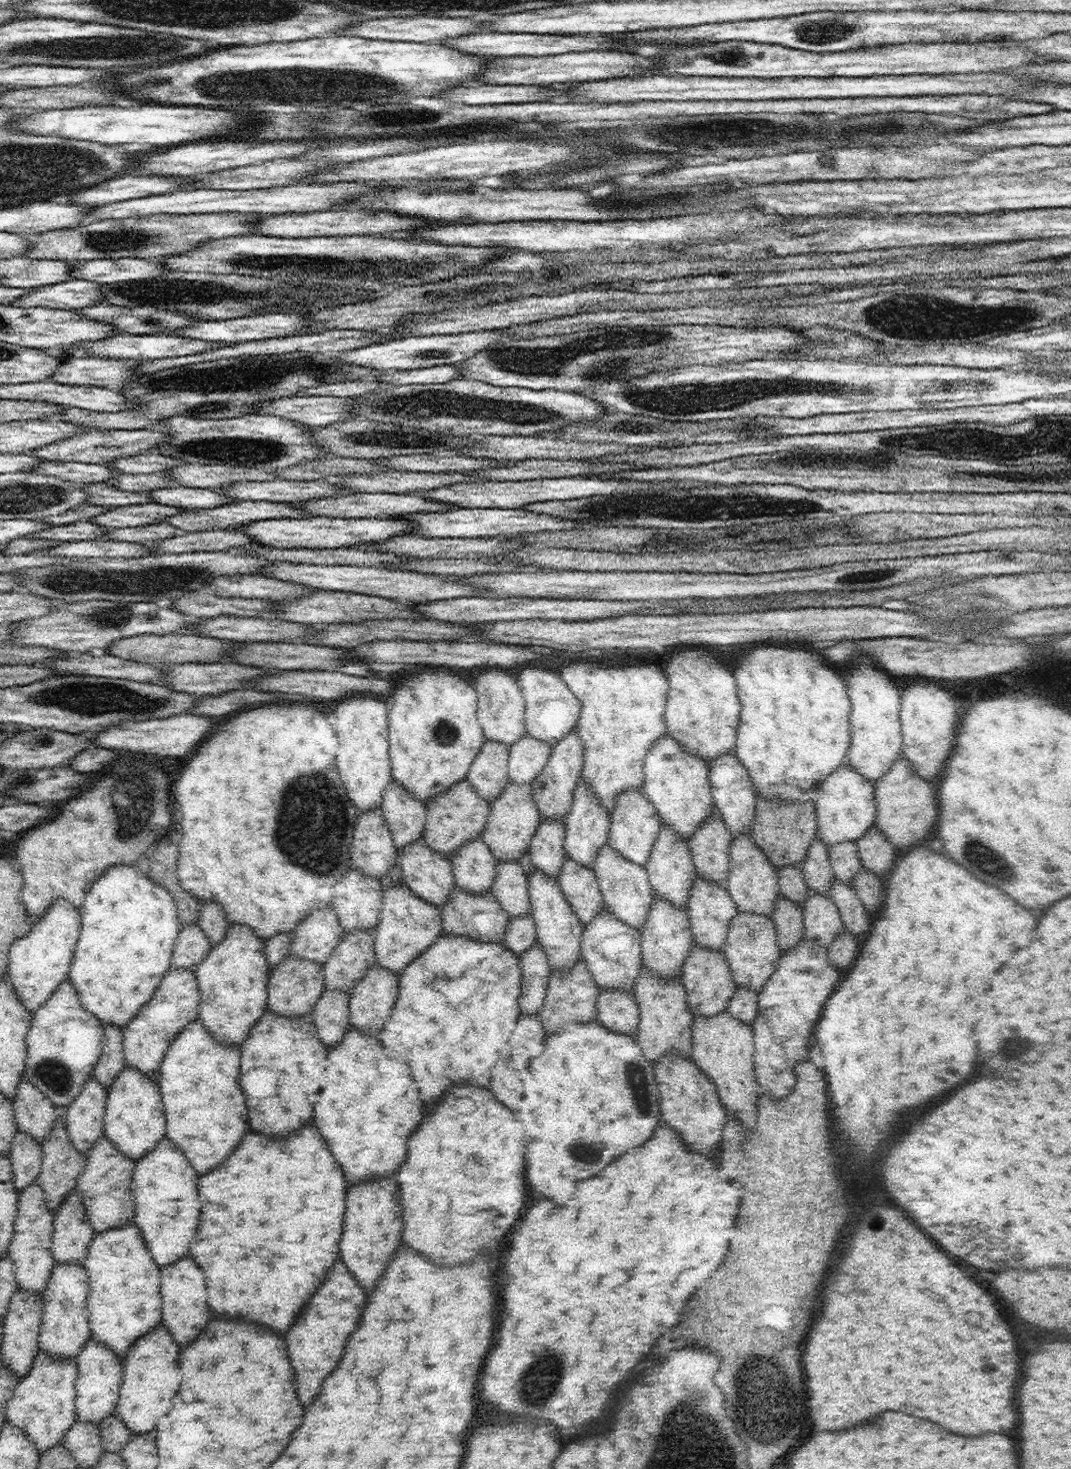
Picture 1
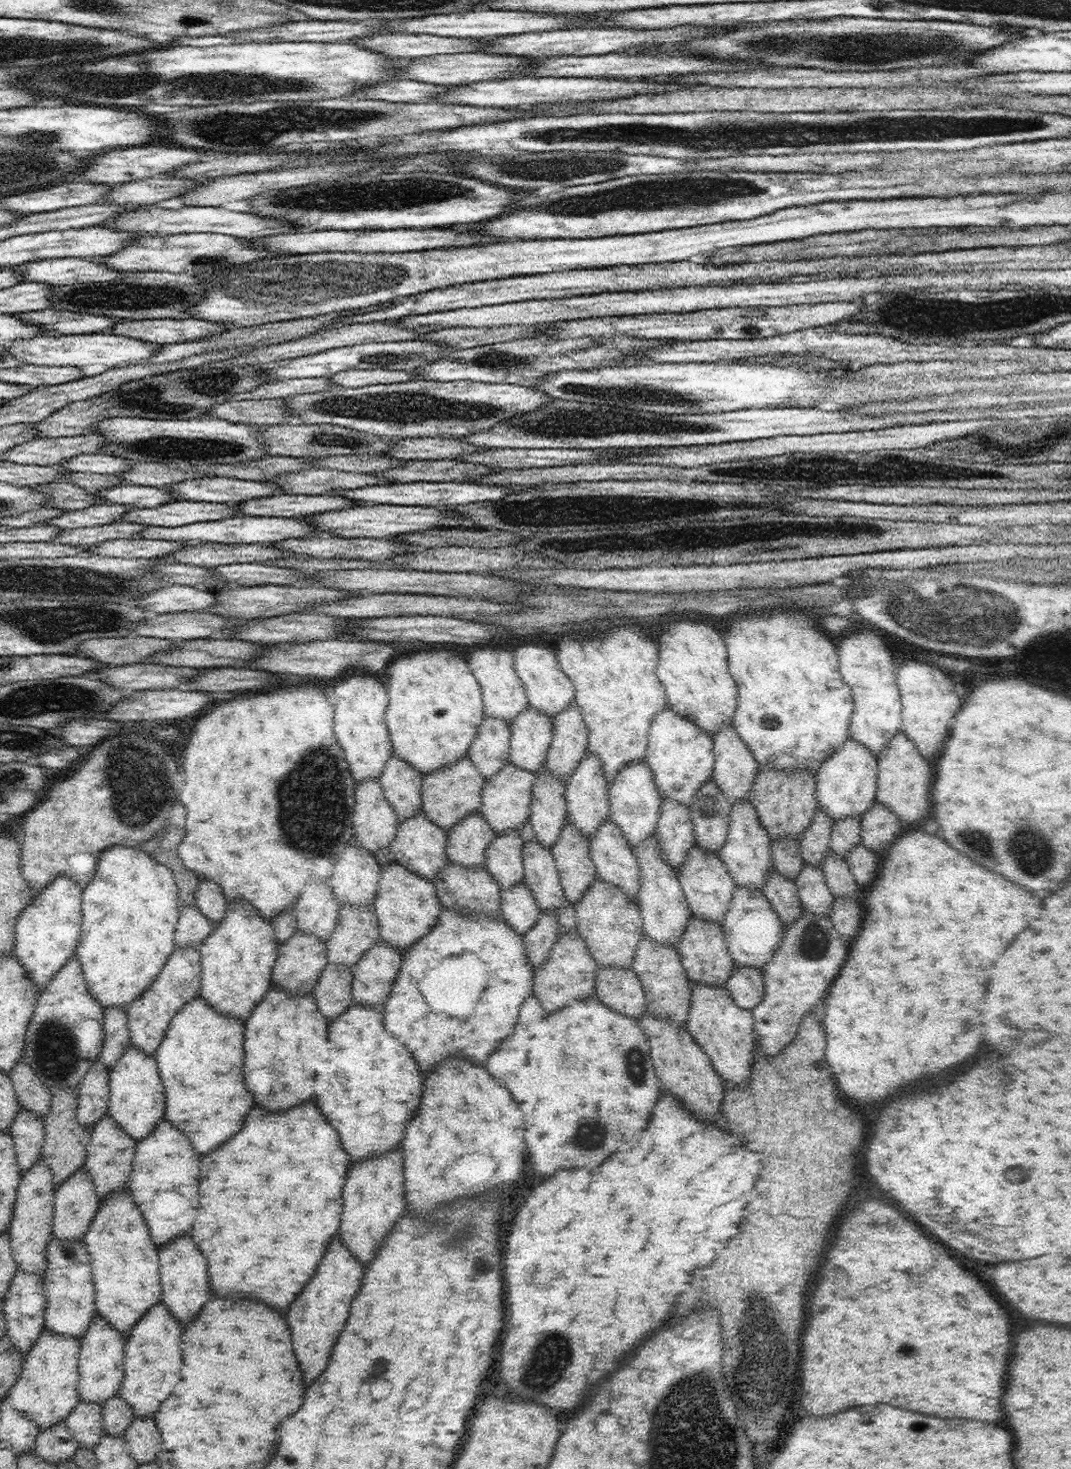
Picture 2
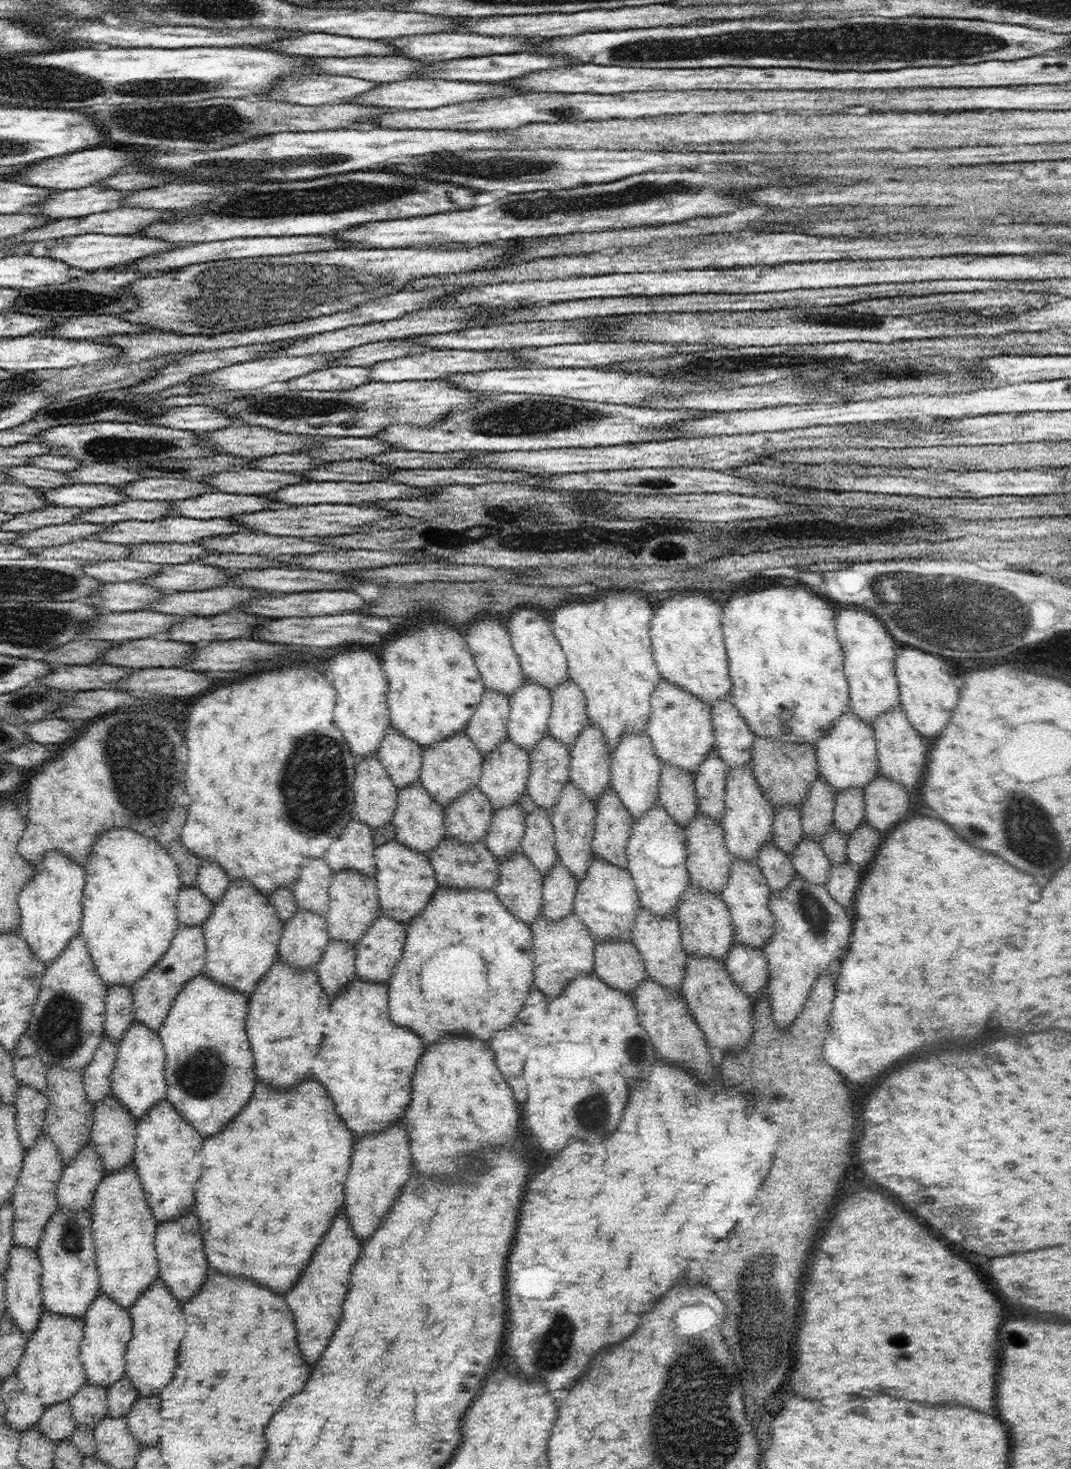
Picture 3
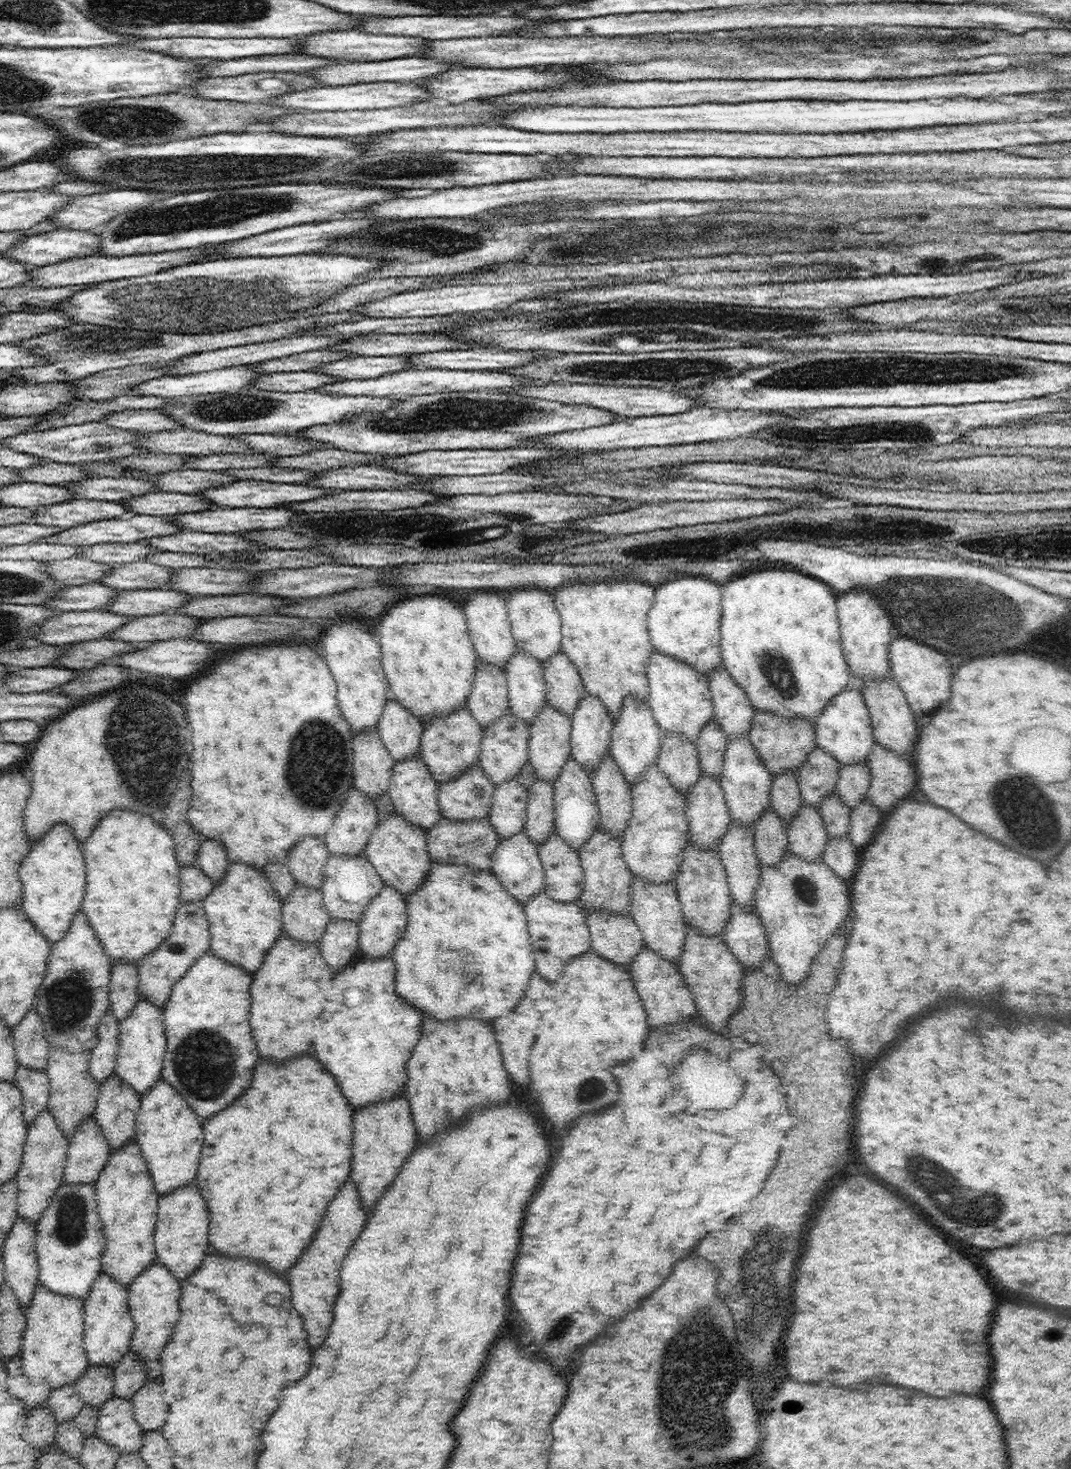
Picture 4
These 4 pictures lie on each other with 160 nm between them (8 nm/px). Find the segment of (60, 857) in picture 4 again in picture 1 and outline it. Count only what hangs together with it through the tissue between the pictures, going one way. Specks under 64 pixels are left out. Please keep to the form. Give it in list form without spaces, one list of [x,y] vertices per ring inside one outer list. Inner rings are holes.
[[[55,898],[43,917],[34,921],[30,930],[13,942],[9,952],[9,963],[5,976],[14,985],[22,1008],[34,1014],[44,1002],[52,998],[58,985],[69,976],[73,954],[81,931],[81,911],[70,901]]]

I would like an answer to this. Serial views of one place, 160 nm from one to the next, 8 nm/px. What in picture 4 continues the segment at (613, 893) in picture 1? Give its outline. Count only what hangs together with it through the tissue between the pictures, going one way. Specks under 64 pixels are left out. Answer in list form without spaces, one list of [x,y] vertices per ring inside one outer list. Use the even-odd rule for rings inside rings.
[[[609,750],[593,772],[591,783],[599,804],[600,829],[622,837],[632,816],[632,792]]]

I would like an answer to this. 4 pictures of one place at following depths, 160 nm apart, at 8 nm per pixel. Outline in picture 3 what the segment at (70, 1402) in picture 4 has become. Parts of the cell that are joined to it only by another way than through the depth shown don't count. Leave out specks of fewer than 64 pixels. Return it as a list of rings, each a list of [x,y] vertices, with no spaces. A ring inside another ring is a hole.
[[[69,1400],[45,1408],[38,1422],[45,1437],[57,1444],[58,1441],[70,1439],[78,1425],[73,1417],[73,1406]]]

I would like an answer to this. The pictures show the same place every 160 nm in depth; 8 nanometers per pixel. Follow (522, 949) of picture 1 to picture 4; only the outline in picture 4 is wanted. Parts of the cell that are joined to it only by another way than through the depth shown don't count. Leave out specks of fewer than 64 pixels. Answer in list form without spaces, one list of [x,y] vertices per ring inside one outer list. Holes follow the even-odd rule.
[[[524,829],[513,837],[500,839],[491,856],[490,870],[498,877],[502,886],[522,904],[545,888],[545,870],[539,859],[539,849]]]

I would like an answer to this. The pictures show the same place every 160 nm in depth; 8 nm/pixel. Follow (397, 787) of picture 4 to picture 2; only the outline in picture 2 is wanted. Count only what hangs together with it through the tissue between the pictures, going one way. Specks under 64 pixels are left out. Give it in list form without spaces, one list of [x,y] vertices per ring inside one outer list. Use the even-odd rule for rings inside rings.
[[[423,810],[398,825],[397,833],[390,844],[392,856],[400,865],[431,881],[437,877],[448,862],[446,847],[447,832],[442,827],[435,825]]]

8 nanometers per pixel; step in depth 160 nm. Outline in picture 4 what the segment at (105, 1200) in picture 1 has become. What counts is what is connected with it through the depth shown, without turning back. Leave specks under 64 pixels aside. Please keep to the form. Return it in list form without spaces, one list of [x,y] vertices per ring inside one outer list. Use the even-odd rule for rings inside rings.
[[[110,1075],[102,1084],[97,1107],[92,1114],[107,1138],[111,1152],[135,1140],[135,1118],[141,1096],[118,1075]]]

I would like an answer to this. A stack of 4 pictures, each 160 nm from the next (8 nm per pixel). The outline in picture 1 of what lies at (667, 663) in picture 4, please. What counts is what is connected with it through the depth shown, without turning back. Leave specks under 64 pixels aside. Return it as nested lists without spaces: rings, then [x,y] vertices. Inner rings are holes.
[[[667,732],[659,738],[646,755],[644,763],[644,794],[654,805],[662,825],[668,825],[687,842],[694,831],[711,816],[714,804],[709,781],[710,762],[683,749],[679,742]]]

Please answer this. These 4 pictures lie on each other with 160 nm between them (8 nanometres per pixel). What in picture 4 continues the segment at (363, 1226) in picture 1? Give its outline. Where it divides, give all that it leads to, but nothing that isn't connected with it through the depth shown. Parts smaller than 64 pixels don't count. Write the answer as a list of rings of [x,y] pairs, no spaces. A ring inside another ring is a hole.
[[[396,1096],[376,1106],[366,1106],[354,1114],[354,1142],[352,1142],[352,1174],[360,1190],[366,1210],[372,1210],[382,1194],[390,1188],[402,1164],[408,1160],[416,1146],[416,1126],[412,1122],[410,1104],[404,1096]]]

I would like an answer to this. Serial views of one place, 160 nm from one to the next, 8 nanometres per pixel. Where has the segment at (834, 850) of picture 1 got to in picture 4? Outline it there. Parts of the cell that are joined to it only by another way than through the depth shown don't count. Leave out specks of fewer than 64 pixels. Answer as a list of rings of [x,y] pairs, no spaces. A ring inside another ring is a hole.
[[[868,760],[853,765],[842,765],[834,788],[835,793],[852,812],[853,808],[866,798],[871,779],[872,773]]]

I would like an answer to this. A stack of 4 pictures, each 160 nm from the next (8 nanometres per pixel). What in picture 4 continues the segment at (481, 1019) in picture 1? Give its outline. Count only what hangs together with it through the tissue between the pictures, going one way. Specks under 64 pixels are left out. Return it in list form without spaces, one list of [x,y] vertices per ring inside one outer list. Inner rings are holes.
[[[431,861],[429,873],[419,889],[416,889],[407,899],[408,924],[402,938],[398,939],[393,948],[392,958],[396,968],[396,992],[402,998],[408,998],[412,1006],[422,1010],[426,1016],[438,1018],[438,1020],[450,1020],[450,1018],[498,1018],[514,1012],[514,1006],[522,1000],[532,973],[535,971],[535,958],[531,936],[527,927],[527,918],[521,902],[518,902],[503,886],[498,877],[490,870],[472,870],[467,866],[456,863],[441,863]]]

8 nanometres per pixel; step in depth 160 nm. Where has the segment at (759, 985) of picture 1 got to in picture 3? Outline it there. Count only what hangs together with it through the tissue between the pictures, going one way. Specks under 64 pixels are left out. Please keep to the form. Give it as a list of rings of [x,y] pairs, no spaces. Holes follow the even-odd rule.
[[[732,861],[729,879],[721,892],[733,920],[734,943],[763,950],[774,932],[775,918],[769,909],[771,890],[761,868],[752,861]]]

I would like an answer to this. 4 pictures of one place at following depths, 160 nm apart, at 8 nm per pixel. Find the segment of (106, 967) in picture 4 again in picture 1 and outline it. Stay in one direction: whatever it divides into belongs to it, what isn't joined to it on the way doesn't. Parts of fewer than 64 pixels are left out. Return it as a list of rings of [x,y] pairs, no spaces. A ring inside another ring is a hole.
[[[66,977],[54,990],[52,998],[33,1014],[31,1028],[27,1033],[27,1058],[23,1076],[33,1082],[57,1108],[68,1106],[93,1074],[103,1051],[105,1028],[98,1017],[82,1008],[70,977]]]

